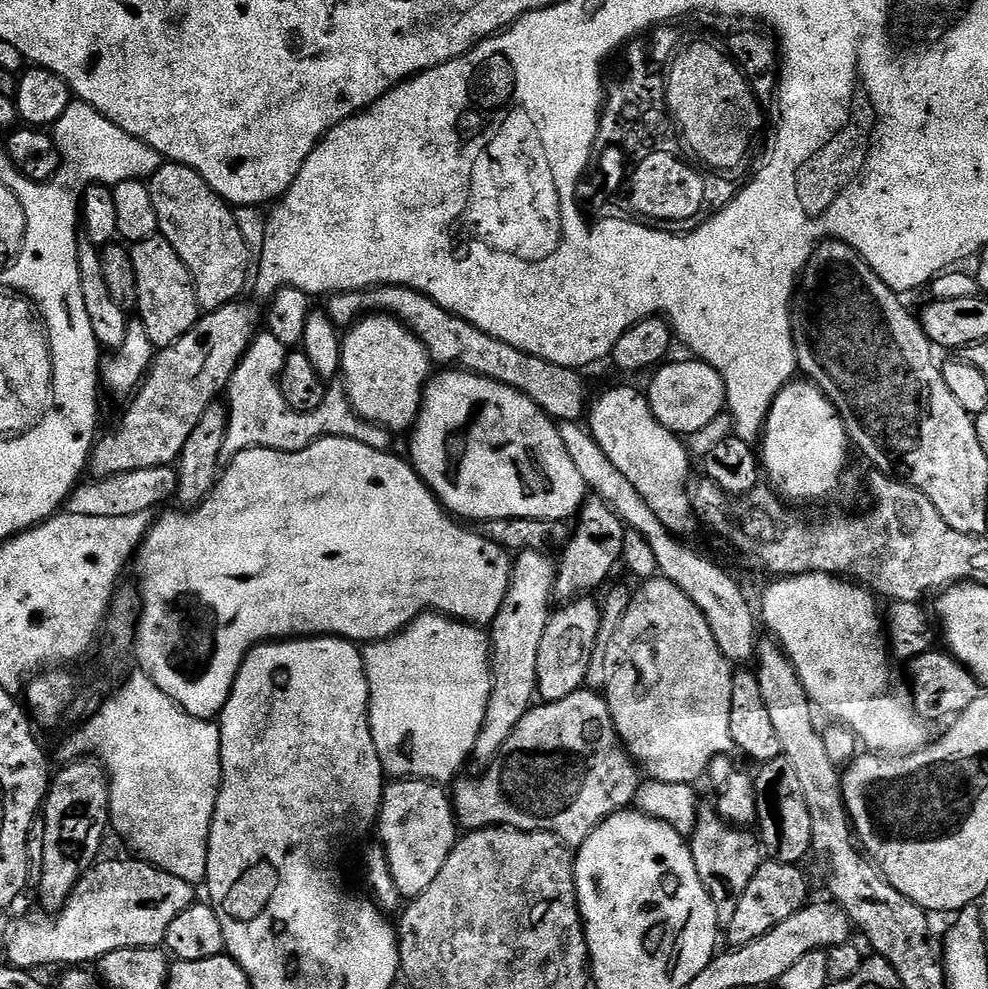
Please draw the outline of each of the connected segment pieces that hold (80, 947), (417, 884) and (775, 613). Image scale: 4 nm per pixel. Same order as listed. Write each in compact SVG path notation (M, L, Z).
M132 858L136 860L104 860L93 863L92 867L85 871L80 880L74 886L74 890L70 894L70 898L65 902L59 912L55 913L52 921L48 921L47 915L44 916L24 916L17 924L11 925L10 931L6 937L6 943L4 952L7 963L14 968L21 968L27 970L37 970L43 964L68 964L64 966L84 966L87 965L87 960L92 962L98 962L106 954L110 954L110 950L118 950L119 948L159 948L164 943L166 938L166 930L170 930L170 922L174 922L174 918L178 918L178 914L182 914L182 910L186 910L191 904L197 903L198 896L196 896L197 889L190 883L186 882L182 878L178 878L174 874L170 874L166 870L156 868L154 865L149 864L147 860L143 858Z
M393 779L384 789L378 832L379 828L378 844L386 854L398 894L408 902L417 900L438 878L458 839L458 821L449 793L431 780Z
M801 572L795 576L785 576L783 578L773 579L773 584L764 592L764 597L760 600L760 608L758 604L758 612L762 617L762 624L769 628L771 635L782 645L785 653L790 657L793 665L795 665L796 673L800 676L800 680L804 683L804 689L808 692L808 699L812 701L817 709L820 708L828 716L833 716L833 721L839 722L843 727L849 728L856 736L857 741L861 745L864 744L869 753L883 754L886 756L905 756L908 752L916 752L925 744L929 743L928 736L929 725L925 723L919 712L907 699L904 700L900 696L892 696L892 668L888 665L890 661L890 652L886 647L886 636L882 631L882 612L876 609L878 603L877 597L869 592L867 588L855 583L849 582L844 578L829 576L827 572Z

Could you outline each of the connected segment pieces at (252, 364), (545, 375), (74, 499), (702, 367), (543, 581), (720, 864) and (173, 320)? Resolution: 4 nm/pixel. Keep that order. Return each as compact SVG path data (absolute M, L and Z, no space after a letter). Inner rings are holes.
M267 330L257 333L247 348L246 354L228 380L226 389L228 430L222 444L221 461L230 461L248 448L297 452L322 437L350 438L376 450L387 451L392 446L390 444L394 438L388 429L366 422L353 411L341 383L336 382L336 385L329 385L325 389L323 402L318 406L318 410L302 413L294 411L282 397L280 388L279 376L288 353L282 342Z
M381 286L359 292L342 292L331 297L326 305L328 317L337 326L351 326L365 314L387 314L403 322L424 344L424 349L440 366L451 366L461 372L473 372L502 382L530 398L544 413L557 422L580 422L585 419L590 404L588 388L579 371L554 362L546 362L534 354L514 350L498 338L490 338L478 326L450 314L438 302L413 288Z
M171 465L146 467L144 470L128 471L121 475L89 481L83 481L73 488L64 503L67 513L76 516L109 517L153 511L154 506L173 499L177 490L177 472Z
M687 359L681 364L665 362L659 365L651 373L652 381L646 387L648 405L654 418L677 434L691 434L702 430L702 426L707 426L726 408L724 383L718 370L714 370L703 360Z
M521 552L515 557L508 593L490 625L492 689L474 753L481 765L492 763L502 746L506 746L506 738L514 734L518 722L522 722L528 709L533 707L538 692L538 646L542 646L542 634L546 634L548 618L554 608L552 587L556 581L556 565L557 561L543 552Z
M704 806L699 809L697 824L690 835L690 847L694 866L698 866L698 878L702 878L714 902L716 917L721 926L727 926L730 918L734 918L734 910L738 910L738 898L742 898L746 886L750 886L750 878L758 874L762 863L762 845L750 832L725 821L715 807Z
M157 234L135 241L130 251L138 290L135 311L140 312L139 323L144 325L153 349L159 350L178 342L186 330L193 328L200 320L202 309L192 285L190 270L186 270L182 258L174 254L174 246L170 246L164 236Z

